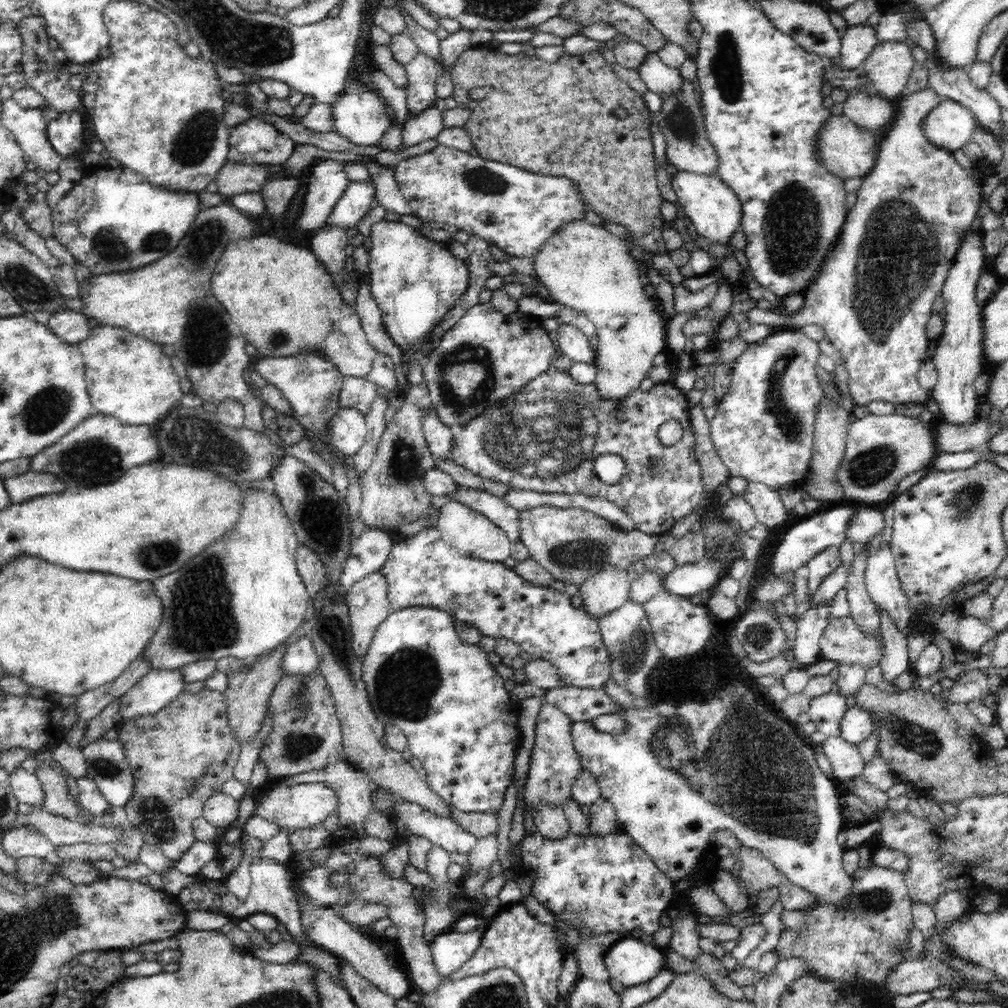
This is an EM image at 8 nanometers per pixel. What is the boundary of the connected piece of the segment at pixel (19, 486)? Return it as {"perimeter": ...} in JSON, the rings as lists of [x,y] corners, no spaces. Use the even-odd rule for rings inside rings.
{"perimeter":[[[28,470],[18,476],[5,477],[2,481],[4,481],[8,496],[14,504],[20,504],[24,500],[32,500],[34,496],[44,496],[44,494],[66,490],[66,484],[57,476],[33,470]]]}

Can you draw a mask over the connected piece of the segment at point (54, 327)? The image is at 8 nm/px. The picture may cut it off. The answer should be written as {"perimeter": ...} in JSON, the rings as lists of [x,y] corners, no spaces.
{"perimeter":[[[72,310],[53,313],[49,318],[48,327],[53,334],[68,344],[82,342],[88,338],[92,330],[84,313]]]}

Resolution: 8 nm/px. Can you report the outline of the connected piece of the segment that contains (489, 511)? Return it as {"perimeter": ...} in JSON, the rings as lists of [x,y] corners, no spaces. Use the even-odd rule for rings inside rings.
{"perimeter":[[[456,484],[453,492],[448,494],[450,499],[454,499],[486,516],[498,528],[504,531],[506,537],[514,543],[521,542],[520,539],[520,519],[519,512],[515,508],[510,508],[501,497],[491,493],[472,490],[465,486]]]}

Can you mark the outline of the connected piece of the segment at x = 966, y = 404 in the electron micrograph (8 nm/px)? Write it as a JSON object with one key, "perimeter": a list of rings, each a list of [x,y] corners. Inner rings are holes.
{"perimeter":[[[970,225],[961,236],[958,252],[952,260],[952,266],[943,284],[941,297],[944,299],[942,317],[944,319],[944,331],[938,340],[935,354],[929,358],[936,371],[938,381],[931,391],[931,397],[938,403],[942,410],[942,416],[946,423],[967,426],[978,419],[978,393],[973,382],[984,364],[983,344],[984,334],[981,322],[982,307],[976,300],[976,286],[980,280],[980,274],[986,266],[986,254],[984,253],[983,232],[972,230]]]}

